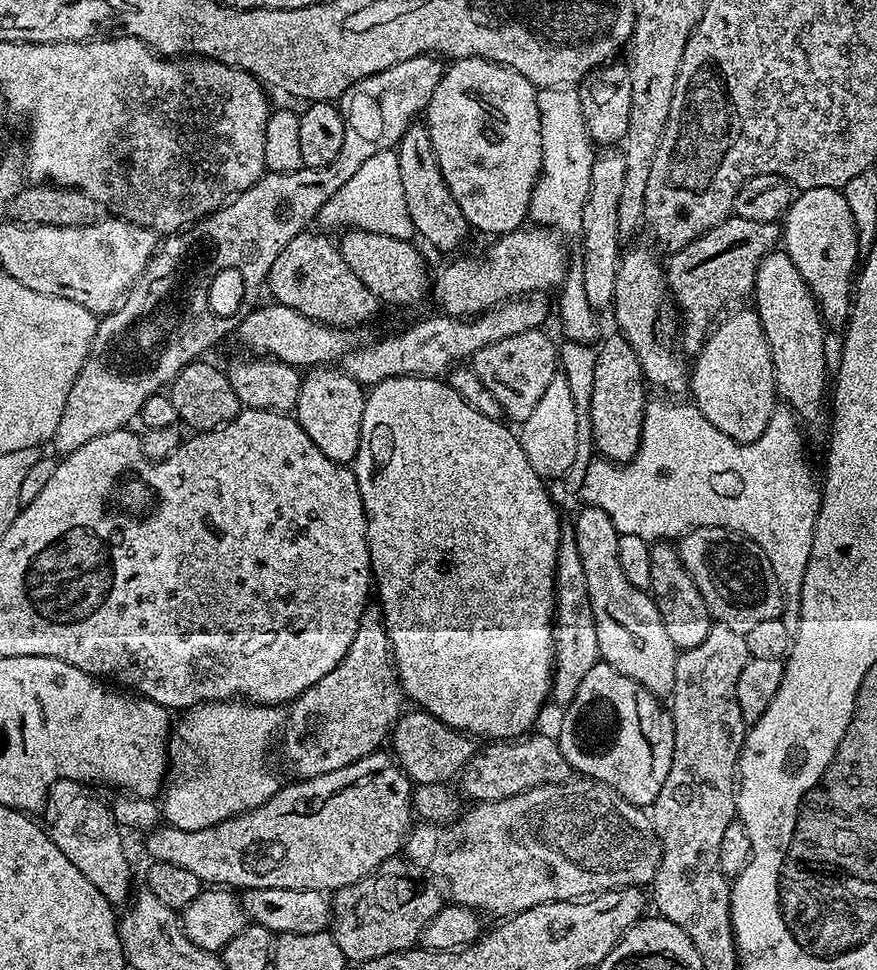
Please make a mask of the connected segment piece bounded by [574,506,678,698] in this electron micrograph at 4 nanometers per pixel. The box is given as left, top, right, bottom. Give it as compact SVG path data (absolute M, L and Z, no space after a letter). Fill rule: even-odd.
M581 507L581 512L574 519L578 554L582 554L582 570L586 570L586 582L590 586L590 606L594 610L594 622L598 630L598 650L600 660L608 664L618 674L626 674L626 678L634 678L646 690L661 698L671 697L674 690L674 666L678 650L674 642L670 642L666 626L662 626L662 614L658 614L658 606L651 595L638 586L630 586L626 574L622 574L622 565L618 563L618 538L614 522L610 522L610 514L602 514L597 508Z

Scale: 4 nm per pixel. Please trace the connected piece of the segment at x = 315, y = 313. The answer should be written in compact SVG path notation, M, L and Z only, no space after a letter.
M312 231L299 232L286 242L282 254L278 254L274 266L270 266L267 291L272 291L271 299L275 303L290 306L290 310L298 310L308 318L335 328L356 330L359 324L375 318L376 311L382 308L381 301L370 294L362 278L346 266L346 258L342 258L337 241L327 240Z

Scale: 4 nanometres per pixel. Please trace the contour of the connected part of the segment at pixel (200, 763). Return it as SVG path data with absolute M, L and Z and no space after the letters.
M216 700L212 704L197 704L195 708L187 709L180 720L180 740L184 745L180 748L180 765L171 773L166 784L166 791L162 796L162 816L169 825L177 827L178 830L205 830L205 828L221 823L232 816L240 816L243 812L249 812L251 808L262 806L273 796L278 787L278 781L274 773L268 769L268 747L272 744L272 735L281 731L286 719L285 713L279 707L271 704L250 704L242 700Z

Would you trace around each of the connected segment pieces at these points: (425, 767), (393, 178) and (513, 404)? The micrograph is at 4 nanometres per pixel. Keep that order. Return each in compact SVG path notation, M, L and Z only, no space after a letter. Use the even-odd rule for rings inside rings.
M423 710L405 711L397 720L390 733L391 755L396 757L413 785L434 783L445 784L455 781L460 771L470 762L474 751L473 737L460 732L457 728L446 726Z
M395 151L374 154L367 160L350 182L338 190L320 210L319 223L328 228L351 230L361 228L374 234L386 234L390 238L412 240L414 229L410 222L410 210L406 210L406 194L402 194L402 177L398 175L398 158Z
M540 328L526 330L524 333L514 334L513 337L502 339L502 341L491 342L490 345L482 347L470 359L470 366L482 378L486 390L498 398L498 402L504 408L509 421L521 422L530 417L534 406L541 401L542 394L546 391L551 378L558 371L558 344L547 336L546 331Z

